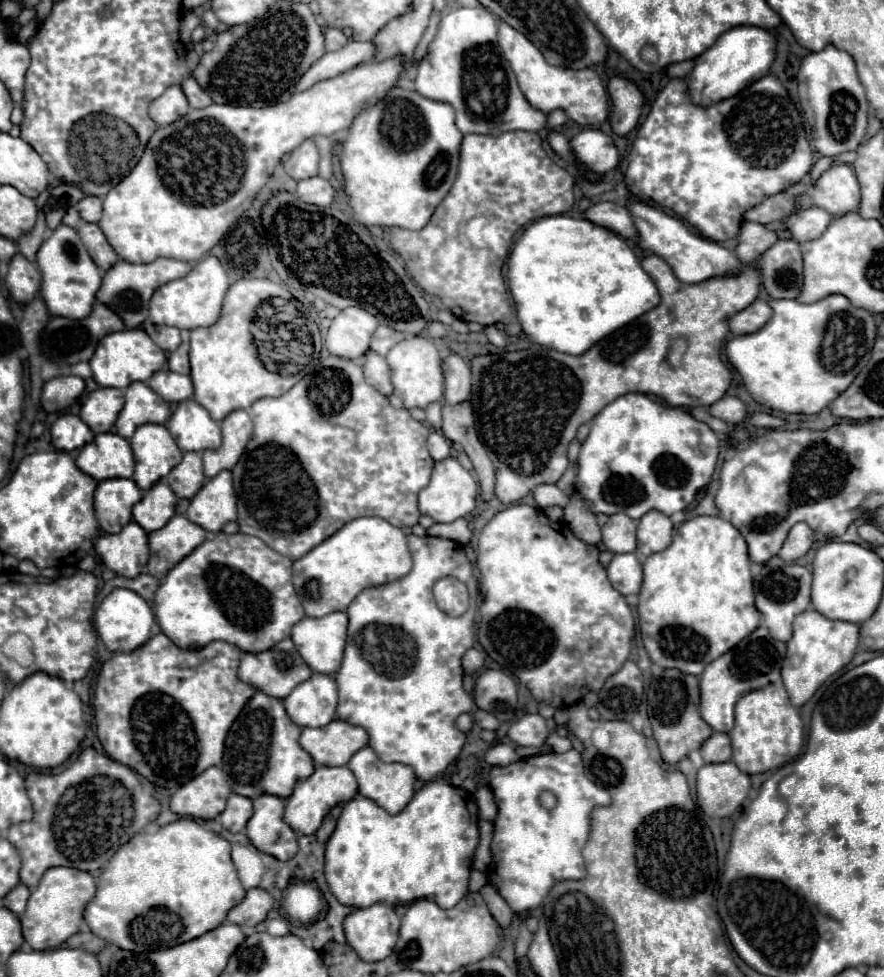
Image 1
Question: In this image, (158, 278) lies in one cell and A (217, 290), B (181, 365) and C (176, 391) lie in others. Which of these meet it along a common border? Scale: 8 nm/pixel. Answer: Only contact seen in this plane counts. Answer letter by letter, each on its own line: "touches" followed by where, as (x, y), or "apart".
A: touches (164, 284)
B: apart
C: apart

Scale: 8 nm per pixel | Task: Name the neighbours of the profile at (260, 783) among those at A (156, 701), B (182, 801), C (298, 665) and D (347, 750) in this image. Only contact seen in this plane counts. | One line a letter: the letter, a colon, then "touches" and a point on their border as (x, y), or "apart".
A: touches (230, 727)
B: touches (225, 778)
C: touches (269, 694)
D: touches (304, 748)

